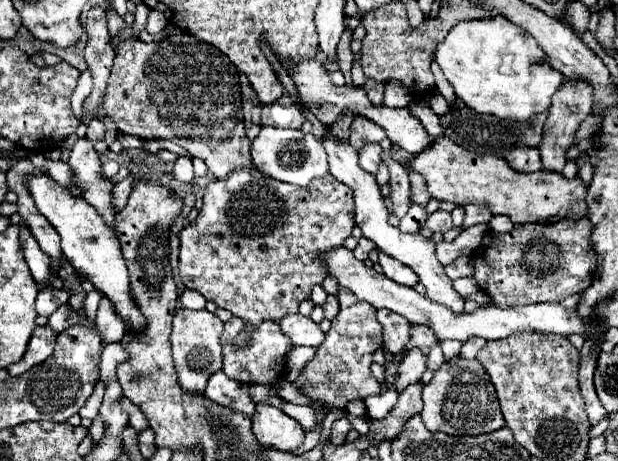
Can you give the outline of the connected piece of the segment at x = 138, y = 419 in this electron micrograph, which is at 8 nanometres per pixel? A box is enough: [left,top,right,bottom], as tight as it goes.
[120,397,148,431]

